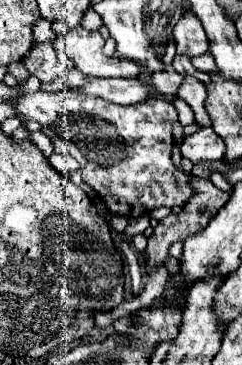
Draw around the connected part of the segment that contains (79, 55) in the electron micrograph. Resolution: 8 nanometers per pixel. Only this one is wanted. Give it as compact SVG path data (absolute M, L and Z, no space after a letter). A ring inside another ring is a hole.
M76 27L66 33L70 59L76 63L76 69L88 77L122 77L132 79L142 71L138 63L130 59L106 57L102 53L104 37L98 31L86 31Z

